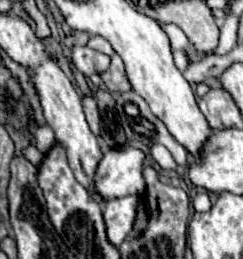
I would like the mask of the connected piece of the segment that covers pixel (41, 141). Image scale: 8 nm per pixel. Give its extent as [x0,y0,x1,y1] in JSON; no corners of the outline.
[34,126,54,154]

